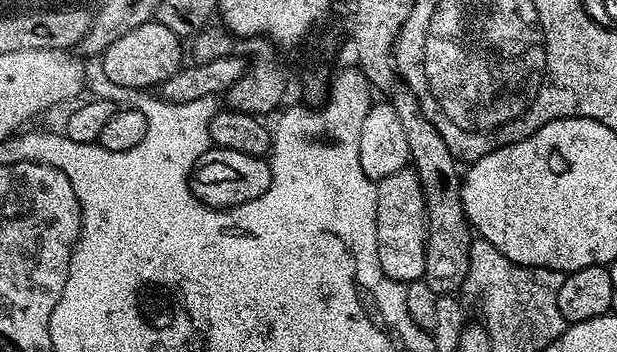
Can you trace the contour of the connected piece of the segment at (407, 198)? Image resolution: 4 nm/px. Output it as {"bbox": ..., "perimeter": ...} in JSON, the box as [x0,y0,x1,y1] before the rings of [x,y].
{"bbox":[375,167,427,283],"perimeter":[[[406,167],[378,181],[375,187],[377,207],[377,259],[387,277],[404,283],[417,281],[425,271],[427,250],[427,208],[423,202],[423,188],[414,168]]]}

